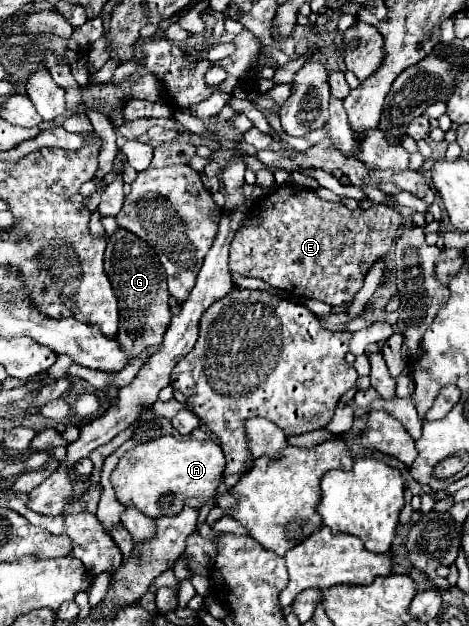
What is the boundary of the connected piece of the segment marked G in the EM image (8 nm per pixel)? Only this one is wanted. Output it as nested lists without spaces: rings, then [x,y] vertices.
[[[117,227],[117,231],[107,239],[105,271],[119,299],[121,323],[119,323],[117,341],[133,359],[145,347],[151,347],[149,353],[155,353],[157,347],[161,345],[163,333],[171,323],[171,311],[167,303],[169,299],[167,281],[165,281],[165,271],[157,259],[157,253],[141,237],[133,235],[131,231],[125,231],[123,227]]]

